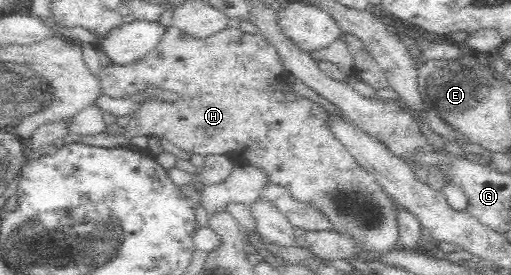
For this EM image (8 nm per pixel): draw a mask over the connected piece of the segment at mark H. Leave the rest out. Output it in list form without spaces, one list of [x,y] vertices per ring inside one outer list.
[[[171,24],[169,27],[165,27],[164,32],[160,36],[160,42],[150,52],[146,53],[138,62],[131,64],[130,66],[118,66],[108,65],[107,67],[100,67],[96,71],[96,76],[99,80],[99,87],[104,95],[113,97],[122,97],[136,90],[142,90],[142,88],[158,87],[167,88],[173,90],[180,95],[180,98],[174,104],[163,103],[162,101],[150,101],[144,103],[135,113],[132,114],[131,121],[127,125],[122,125],[122,132],[120,134],[112,135],[104,133],[101,136],[90,135],[85,139],[88,143],[106,143],[107,146],[126,147],[127,144],[132,142],[132,138],[136,136],[149,136],[156,134],[160,138],[164,138],[166,142],[170,142],[172,146],[188,152],[188,154],[199,154],[202,156],[208,156],[210,154],[223,154],[231,152],[229,158],[234,162],[254,162],[254,164],[262,164],[262,166],[268,171],[272,184],[284,187],[290,191],[293,196],[298,200],[308,202],[311,200],[316,206],[323,208],[330,220],[335,224],[335,230],[342,234],[349,234],[353,236],[357,242],[361,242],[365,246],[365,250],[379,250],[380,252],[386,252],[386,250],[392,250],[392,248],[399,248],[398,240],[398,223],[396,222],[396,211],[394,211],[394,205],[390,201],[387,192],[378,184],[375,176],[368,172],[350,153],[346,148],[346,145],[336,136],[336,133],[331,127],[331,120],[334,115],[331,115],[322,104],[311,101],[294,93],[289,84],[286,84],[284,78],[282,78],[283,67],[282,60],[279,58],[279,53],[275,49],[275,46],[268,41],[260,32],[252,33],[243,32],[239,28],[226,27],[220,32],[206,36],[206,38],[196,38],[186,34],[181,28],[178,28]]]

